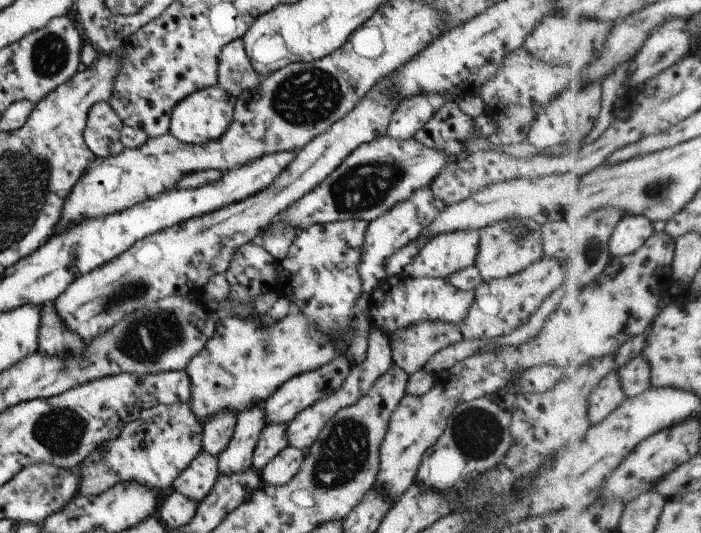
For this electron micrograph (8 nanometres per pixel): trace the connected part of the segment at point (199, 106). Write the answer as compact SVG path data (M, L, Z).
M211 86L186 96L174 107L170 119L170 133L186 144L206 144L220 138L232 122L235 98L229 93Z

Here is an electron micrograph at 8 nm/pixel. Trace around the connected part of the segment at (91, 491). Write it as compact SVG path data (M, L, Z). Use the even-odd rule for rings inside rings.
M189 403L158 404L158 406L142 410L136 422L126 424L118 438L108 440L97 448L77 467L80 468L80 482L76 496L96 496L108 490L118 482L138 482L144 488L158 490L162 493L170 491L173 482L192 464L192 460L202 451L203 425L194 416Z

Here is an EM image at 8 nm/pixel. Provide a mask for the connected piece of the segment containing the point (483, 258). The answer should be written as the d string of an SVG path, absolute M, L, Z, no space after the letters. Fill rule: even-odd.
M512 218L488 224L479 230L479 251L475 266L484 281L514 276L543 257L541 225L534 220Z

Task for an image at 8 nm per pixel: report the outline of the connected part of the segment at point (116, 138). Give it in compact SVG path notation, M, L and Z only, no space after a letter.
M98 102L88 112L88 122L84 128L86 146L96 157L106 158L120 154L124 144L120 142L120 130L124 128L122 119L108 102Z

